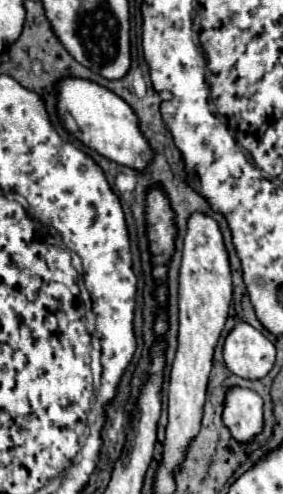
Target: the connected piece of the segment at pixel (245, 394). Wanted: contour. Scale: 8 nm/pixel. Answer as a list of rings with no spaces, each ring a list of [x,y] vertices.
[[[250,388],[226,390],[222,420],[238,442],[252,440],[262,430],[262,398]]]

